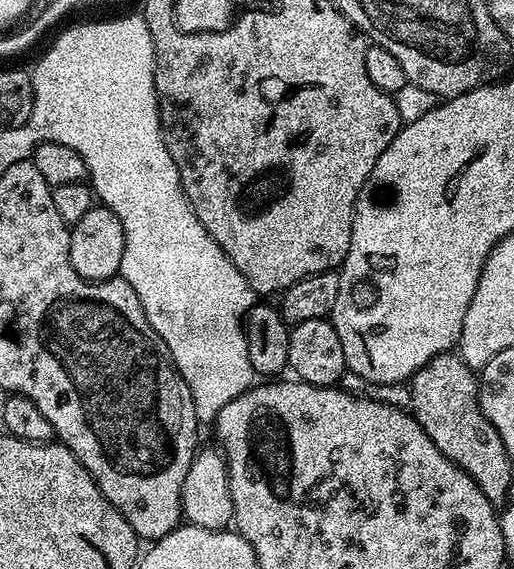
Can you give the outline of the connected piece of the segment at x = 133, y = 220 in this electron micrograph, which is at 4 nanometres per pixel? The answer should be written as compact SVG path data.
M143 17L116 18L113 22L92 22L89 26L72 26L69 30L62 31L57 36L56 43L41 56L40 63L37 64L36 70L34 69L32 74L34 112L30 112L30 120L25 126L16 126L16 142L24 142L32 150L35 150L40 142L57 142L58 144L66 144L66 148L74 148L74 152L78 152L78 156L82 156L88 169L90 185L98 195L99 201L108 206L110 212L114 212L114 216L118 216L122 220L126 244L122 252L119 277L126 279L130 288L134 288L134 292L138 292L138 300L142 300L146 320L150 320L154 332L158 332L158 336L166 344L182 380L186 380L194 400L197 423L208 422L208 424L212 424L215 423L218 412L222 412L222 408L226 408L226 404L230 404L230 400L242 396L242 392L246 392L254 384L252 365L244 339L244 319L247 318L248 311L257 305L258 295L250 288L250 284L246 284L242 272L238 272L238 268L234 268L234 264L226 256L226 252L222 252L222 248L218 248L218 244L209 236L206 228L202 228L202 220L198 220L198 216L194 216L194 208L188 203L188 197L182 188L180 173L164 143L164 131L160 129L160 104L156 96L155 71L154 44L150 36L150 28L146 28Z

